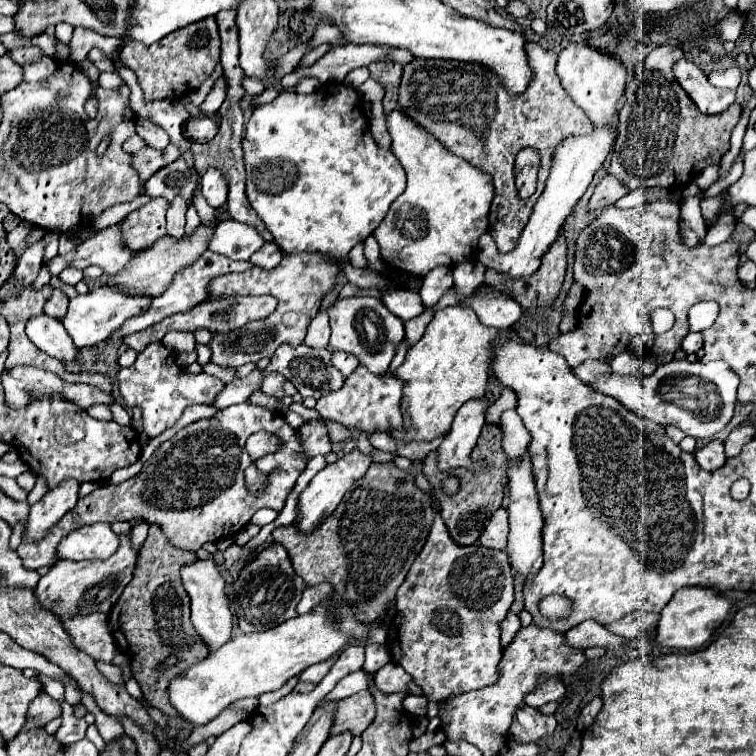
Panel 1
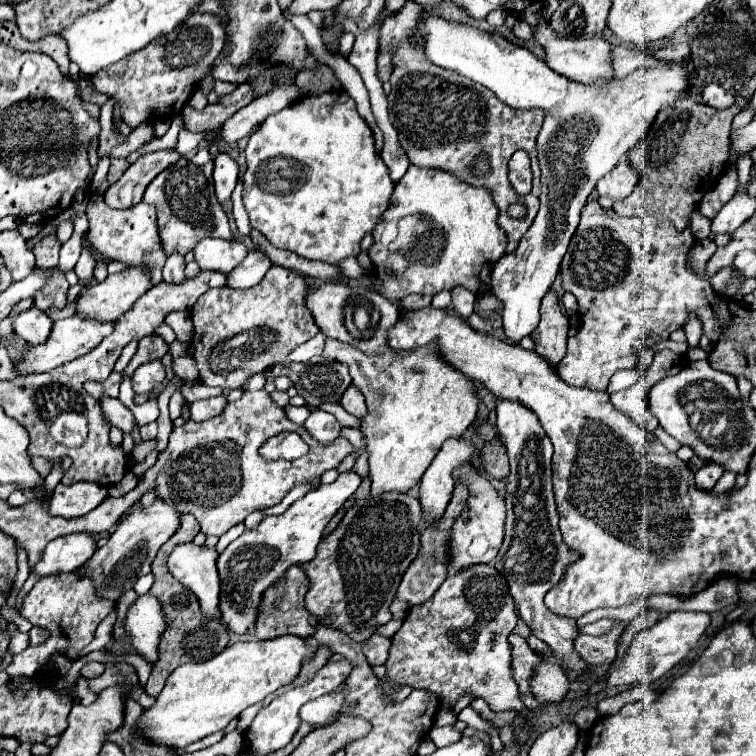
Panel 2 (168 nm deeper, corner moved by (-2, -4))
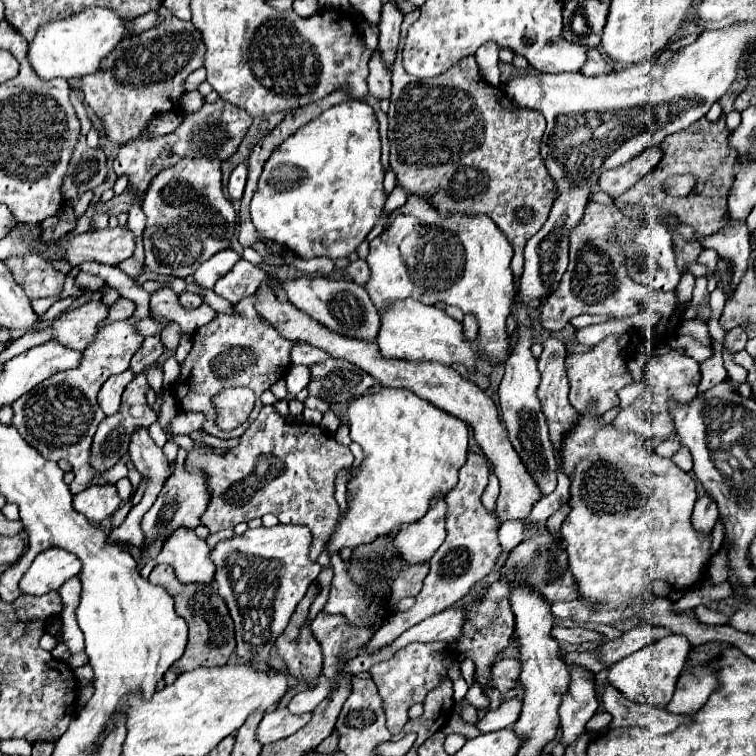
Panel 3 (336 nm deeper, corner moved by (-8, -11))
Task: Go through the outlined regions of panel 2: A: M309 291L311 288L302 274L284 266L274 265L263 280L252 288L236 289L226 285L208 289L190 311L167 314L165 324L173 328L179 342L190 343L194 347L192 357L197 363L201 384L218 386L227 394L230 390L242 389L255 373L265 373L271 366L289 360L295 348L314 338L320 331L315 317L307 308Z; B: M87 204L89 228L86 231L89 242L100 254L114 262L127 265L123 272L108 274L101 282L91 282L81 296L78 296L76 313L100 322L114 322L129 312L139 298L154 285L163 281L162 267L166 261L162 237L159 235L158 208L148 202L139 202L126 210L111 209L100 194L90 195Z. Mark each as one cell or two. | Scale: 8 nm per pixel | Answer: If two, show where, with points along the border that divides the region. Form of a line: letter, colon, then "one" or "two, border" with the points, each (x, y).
A: two, border (190, 311), (189, 317), (193, 329), (190, 343)
B: two, border (128, 267), (132, 264), (146, 264), (152, 271), (154, 284)

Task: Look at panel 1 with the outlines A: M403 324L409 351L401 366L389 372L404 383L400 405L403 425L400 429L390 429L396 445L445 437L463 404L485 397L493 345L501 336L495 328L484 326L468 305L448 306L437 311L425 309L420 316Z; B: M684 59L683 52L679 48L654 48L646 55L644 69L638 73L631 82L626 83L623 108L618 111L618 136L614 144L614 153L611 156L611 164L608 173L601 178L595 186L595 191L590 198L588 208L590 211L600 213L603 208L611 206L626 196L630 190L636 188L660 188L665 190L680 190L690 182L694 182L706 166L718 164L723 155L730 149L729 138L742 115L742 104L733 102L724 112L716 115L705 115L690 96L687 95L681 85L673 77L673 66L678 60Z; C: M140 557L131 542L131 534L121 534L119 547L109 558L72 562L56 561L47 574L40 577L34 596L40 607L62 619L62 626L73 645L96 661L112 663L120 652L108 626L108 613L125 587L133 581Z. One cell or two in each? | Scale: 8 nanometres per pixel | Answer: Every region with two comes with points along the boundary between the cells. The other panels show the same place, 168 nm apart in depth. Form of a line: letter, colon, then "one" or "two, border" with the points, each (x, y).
A: two, border (436, 311), (422, 335), (409, 347)
B: two, border (608, 173), (612, 173), (629, 190)
C: two, border (107, 613), (92, 611), (87, 614), (77, 614), (62, 621)

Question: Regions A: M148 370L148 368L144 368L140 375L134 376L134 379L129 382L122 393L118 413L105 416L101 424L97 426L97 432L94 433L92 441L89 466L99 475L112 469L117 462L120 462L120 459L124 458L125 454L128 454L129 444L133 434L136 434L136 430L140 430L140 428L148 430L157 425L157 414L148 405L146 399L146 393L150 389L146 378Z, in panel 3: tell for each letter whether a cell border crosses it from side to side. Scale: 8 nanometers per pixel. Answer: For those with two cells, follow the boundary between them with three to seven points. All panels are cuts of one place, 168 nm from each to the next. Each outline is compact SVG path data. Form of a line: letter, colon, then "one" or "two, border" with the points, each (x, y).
A: one

